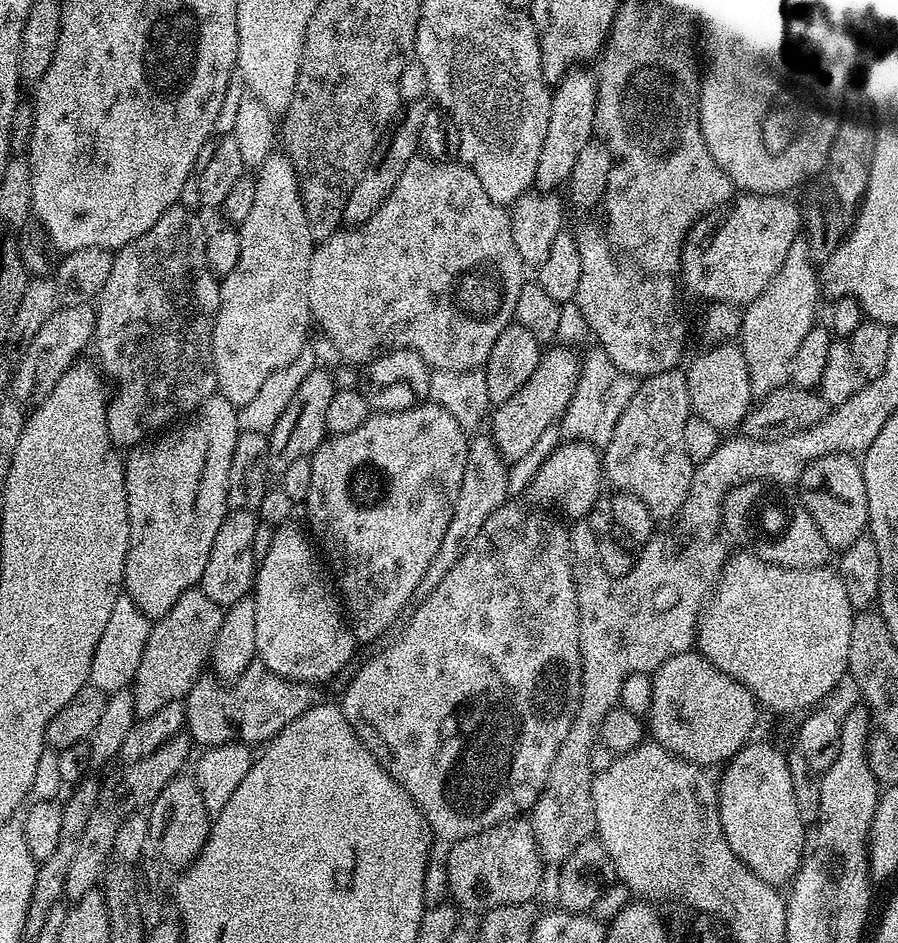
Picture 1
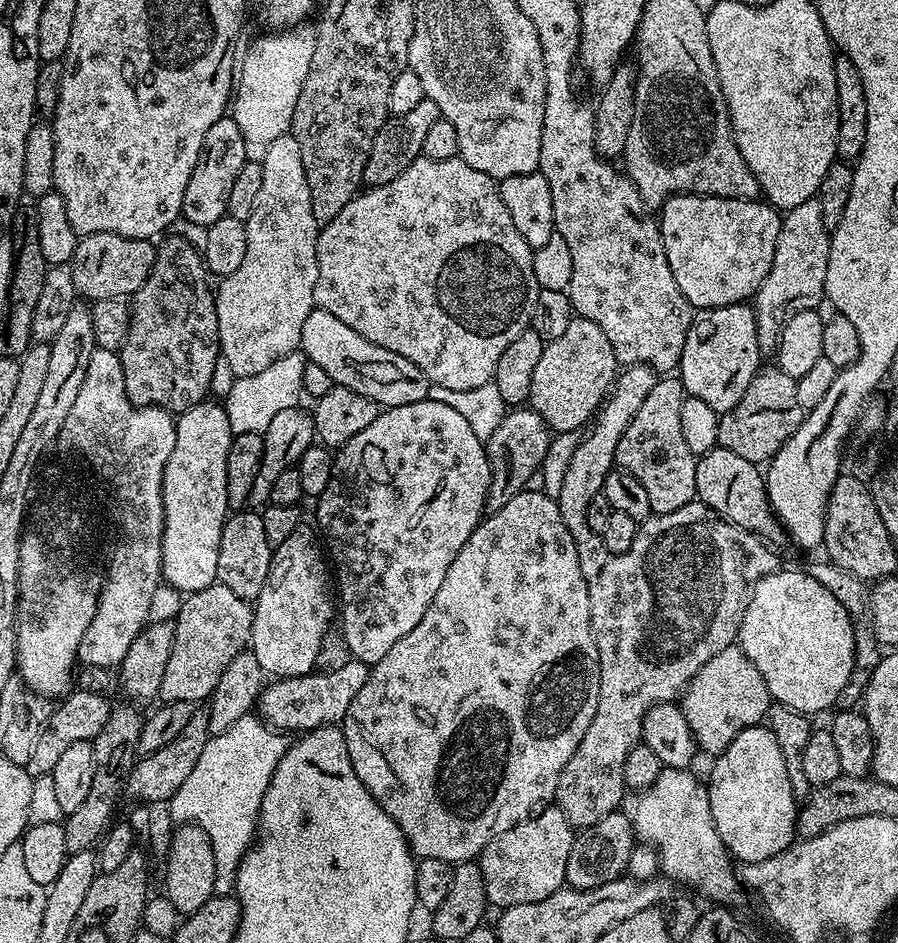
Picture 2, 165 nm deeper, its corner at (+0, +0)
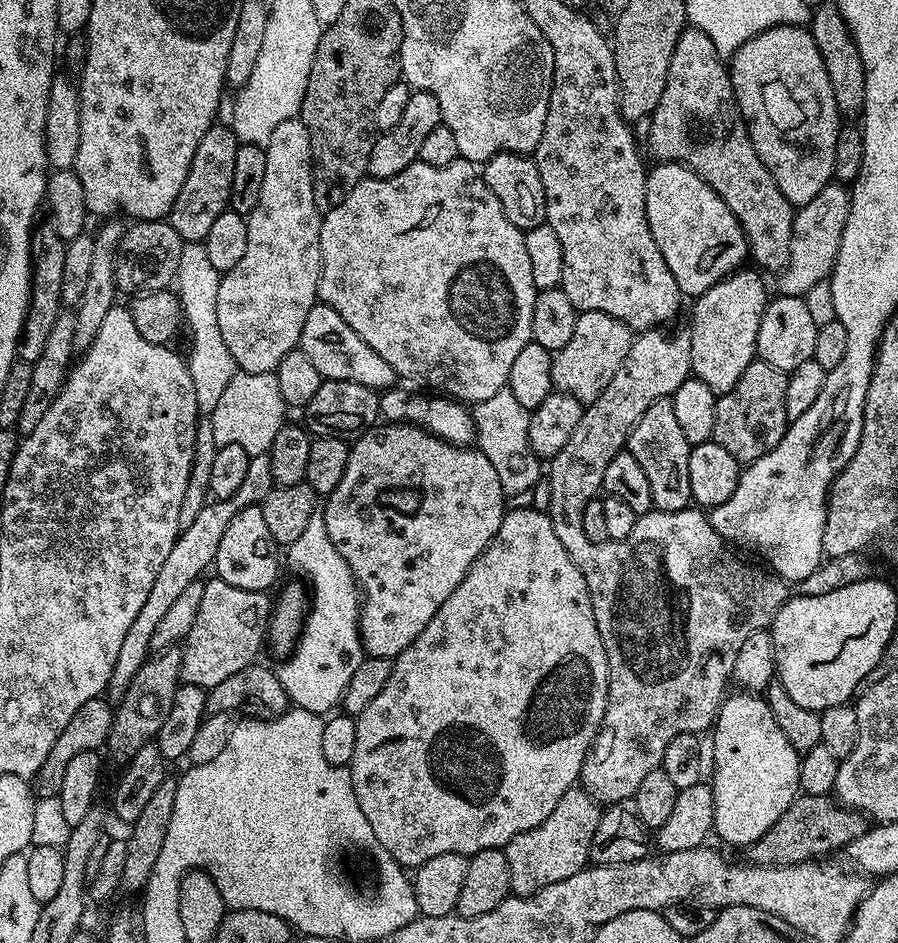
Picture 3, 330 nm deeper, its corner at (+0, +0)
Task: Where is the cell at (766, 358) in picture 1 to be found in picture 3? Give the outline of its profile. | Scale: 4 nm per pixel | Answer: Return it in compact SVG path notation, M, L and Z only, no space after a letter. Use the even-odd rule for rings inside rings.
M829 182L810 198L810 202L799 205L795 209L796 217L790 238L790 262L784 271L779 273L779 295L807 297L808 291L815 284L829 279L832 267L838 258L838 250L842 246L842 230L846 226L846 218L850 210L852 193L839 182Z

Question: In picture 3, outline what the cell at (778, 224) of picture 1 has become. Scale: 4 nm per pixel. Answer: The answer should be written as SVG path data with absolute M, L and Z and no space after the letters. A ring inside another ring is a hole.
M656 162L647 169L646 178L646 218L650 226L650 234L654 234L654 242L658 250L662 250L662 258L666 258L666 266L670 266L670 274L674 274L674 282L678 282L681 293L685 297L701 296L710 286L719 280L725 280L749 259L748 239L730 206L718 198L718 194L692 168L685 164Z

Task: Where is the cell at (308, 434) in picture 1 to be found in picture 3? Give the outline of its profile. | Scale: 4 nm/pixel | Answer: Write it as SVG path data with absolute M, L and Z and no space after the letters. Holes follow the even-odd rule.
M266 454L251 457L246 466L246 478L242 482L242 486L238 486L238 490L234 494L230 494L230 498L209 499L209 504L205 508L198 509L193 514L192 521L189 524L187 521L181 527L180 536L174 542L174 547L171 548L166 562L158 569L158 578L154 578L154 586L150 589L145 604L142 605L142 611L134 617L134 623L131 624L130 631L126 633L126 638L118 653L118 659L114 662L114 670L110 674L110 682L106 689L107 695L113 701L118 702L123 698L134 674L138 674L140 667L148 660L150 638L154 638L154 629L158 627L158 622L162 622L166 610L170 610L170 605L180 597L183 588L190 586L190 582L201 579L205 575L203 572L207 568L209 571L215 565L218 542L222 538L223 532L226 531L226 526L230 526L230 522L240 511L246 510L246 506L262 503L266 494L270 494L273 487L270 458Z

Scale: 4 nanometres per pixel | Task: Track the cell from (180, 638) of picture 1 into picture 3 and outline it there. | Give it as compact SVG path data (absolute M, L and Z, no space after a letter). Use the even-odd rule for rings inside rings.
M211 579L204 580L202 603L194 626L190 626L190 634L182 641L184 653L180 671L183 683L205 690L218 686L218 682L230 678L230 674L238 674L238 670L257 663L259 656L256 655L266 644L273 605L268 592L238 590L238 586L230 586L230 582Z

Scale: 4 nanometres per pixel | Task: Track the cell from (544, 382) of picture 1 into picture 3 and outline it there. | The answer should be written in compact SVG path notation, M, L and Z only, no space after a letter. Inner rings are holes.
M582 312L576 317L574 334L566 346L552 357L552 387L578 398L581 404L592 404L610 386L610 378L622 366L634 339L632 329L627 328L618 318L605 312Z

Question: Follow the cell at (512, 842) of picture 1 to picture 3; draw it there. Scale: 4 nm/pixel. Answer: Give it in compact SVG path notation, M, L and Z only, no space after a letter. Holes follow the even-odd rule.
M573 786L562 794L558 806L534 830L526 830L505 844L506 862L510 862L510 886L513 896L533 896L535 892L554 886L566 878L574 878L582 869L589 867L590 846L594 842L594 830L598 830L601 805L595 796L582 786Z

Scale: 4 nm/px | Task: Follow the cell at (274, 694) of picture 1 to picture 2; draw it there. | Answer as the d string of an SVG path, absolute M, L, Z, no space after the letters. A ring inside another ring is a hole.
M348 659L346 666L329 668L327 670L313 670L305 676L286 676L276 678L260 693L258 701L258 716L263 723L279 730L281 733L296 732L292 734L303 734L313 732L315 728L325 726L336 726L343 721L344 715L350 710L350 702L358 695L358 690L366 686L369 665L363 664L361 660Z

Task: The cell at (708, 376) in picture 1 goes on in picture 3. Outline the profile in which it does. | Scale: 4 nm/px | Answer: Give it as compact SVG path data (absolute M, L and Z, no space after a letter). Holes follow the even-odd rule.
M741 266L725 280L719 280L710 290L695 297L692 308L690 334L690 362L692 376L706 382L710 390L723 394L731 390L746 374L746 366L757 359L758 325L770 299L770 291L764 285L765 277L755 267Z

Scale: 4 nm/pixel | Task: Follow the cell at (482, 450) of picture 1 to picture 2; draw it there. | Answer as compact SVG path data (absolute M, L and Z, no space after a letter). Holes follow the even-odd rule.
M516 406L505 411L502 422L498 422L498 430L490 434L486 441L488 461L490 462L490 490L488 491L488 512L496 512L514 494L525 491L529 477L543 466L550 443L548 423L530 406Z

